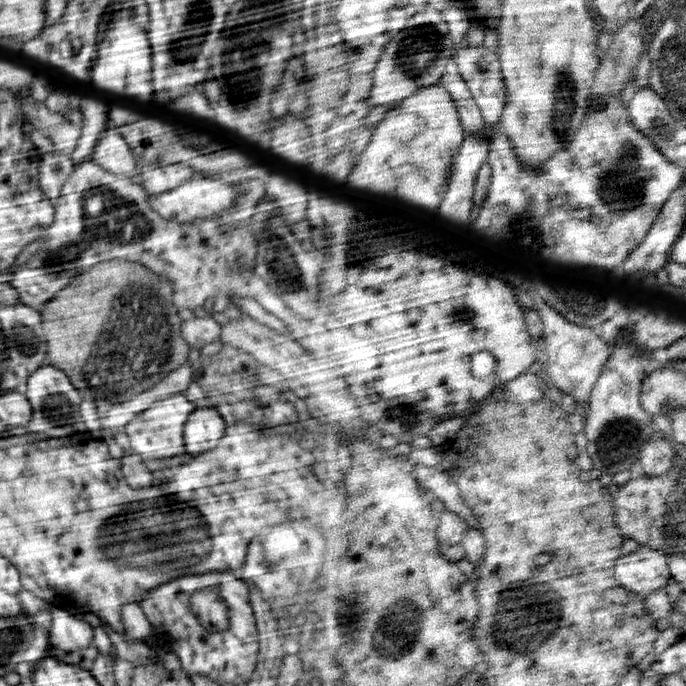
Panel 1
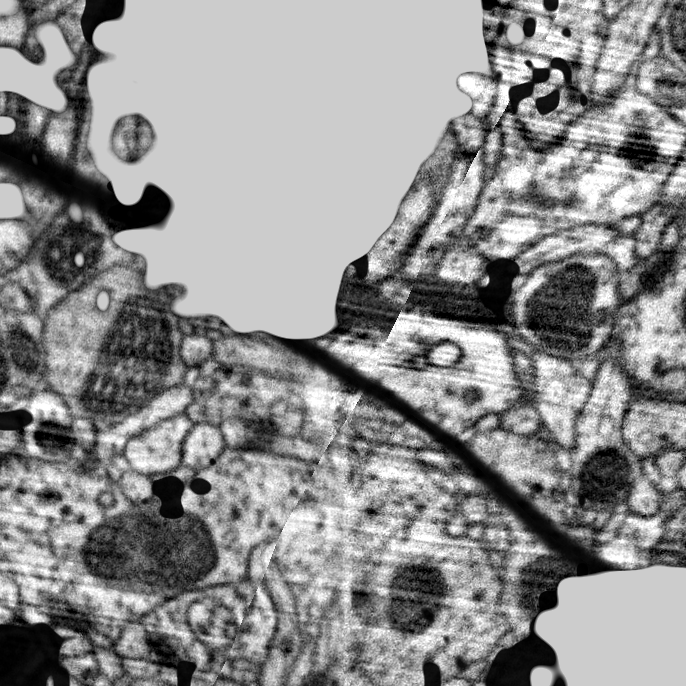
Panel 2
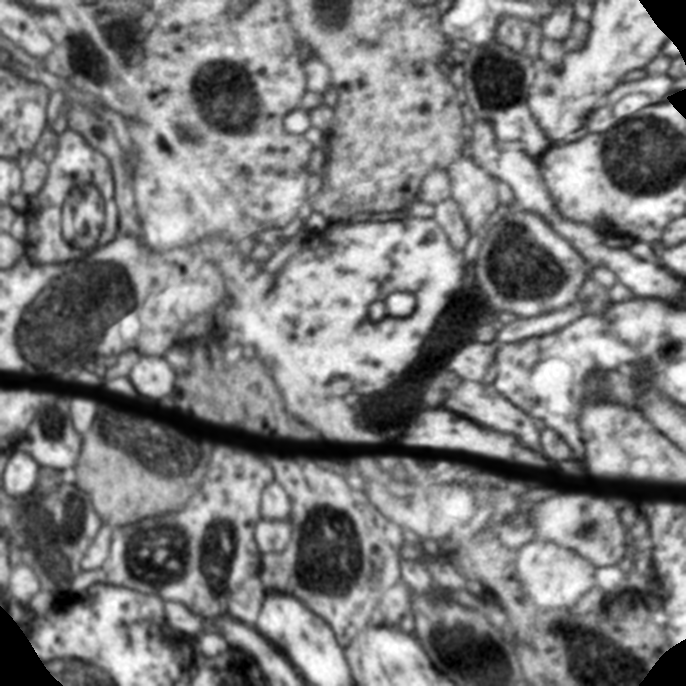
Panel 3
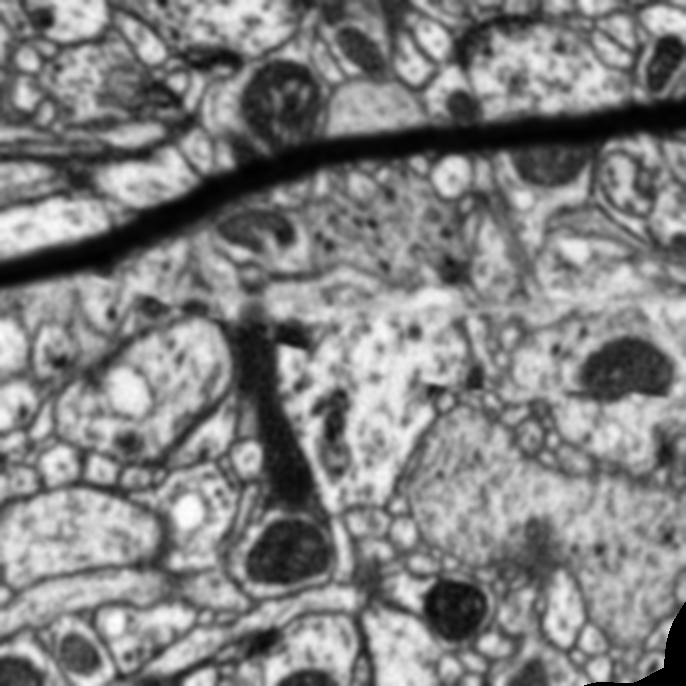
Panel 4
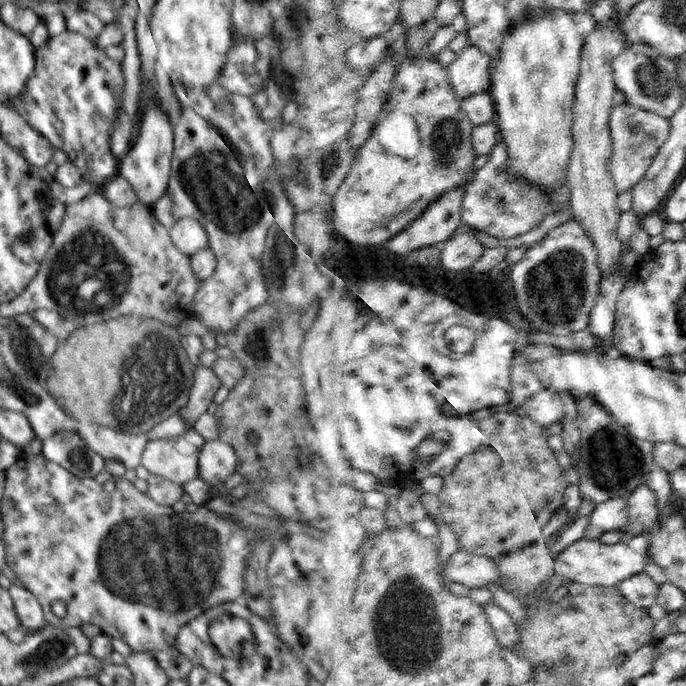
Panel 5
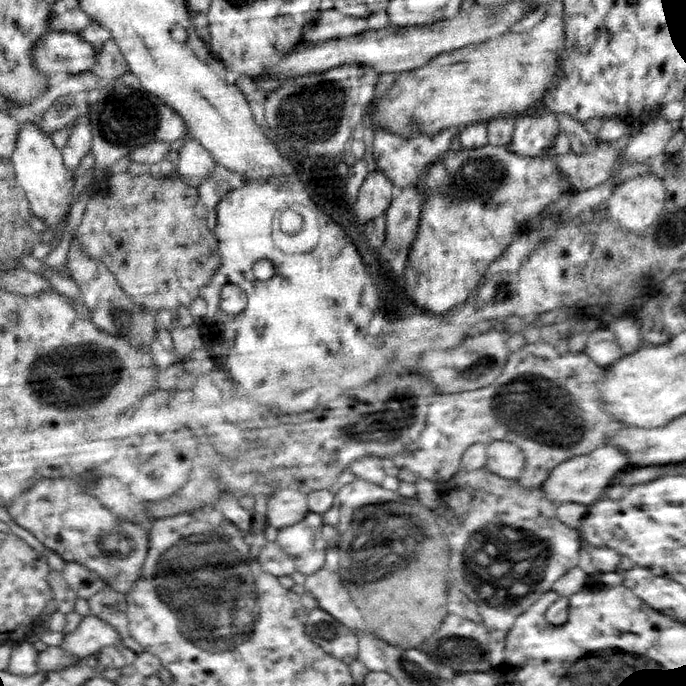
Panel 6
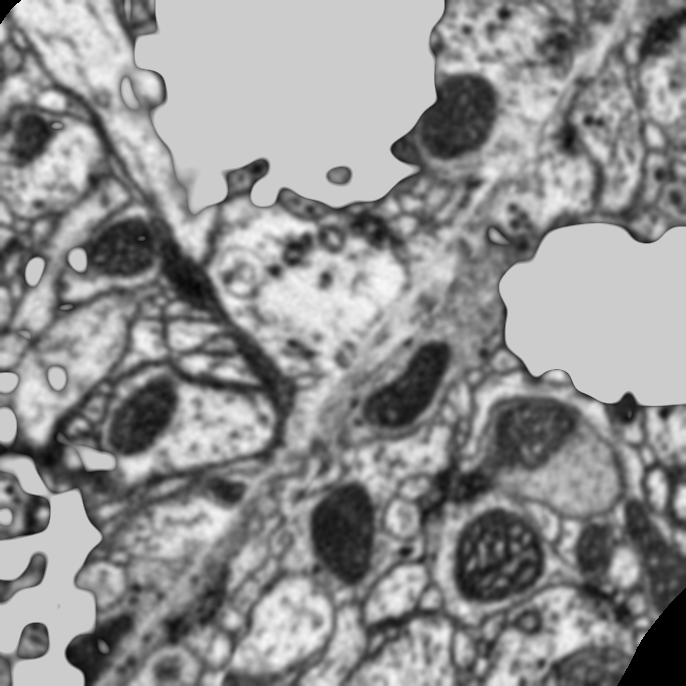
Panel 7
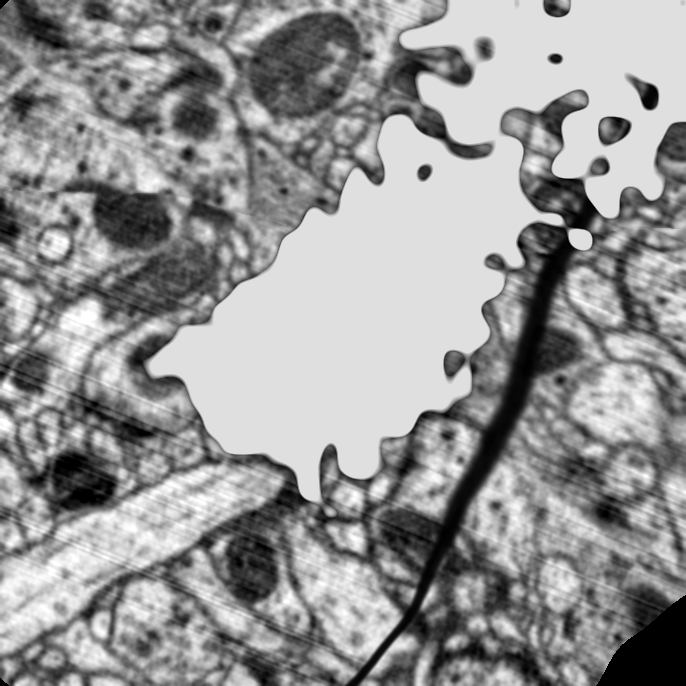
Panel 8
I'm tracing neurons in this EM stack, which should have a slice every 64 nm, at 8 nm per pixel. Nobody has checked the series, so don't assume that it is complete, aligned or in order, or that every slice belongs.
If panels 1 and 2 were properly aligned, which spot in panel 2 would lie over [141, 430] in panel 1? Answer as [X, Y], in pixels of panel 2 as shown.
[135, 449]

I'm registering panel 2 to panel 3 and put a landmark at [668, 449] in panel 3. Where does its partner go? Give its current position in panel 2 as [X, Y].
[583, 79]

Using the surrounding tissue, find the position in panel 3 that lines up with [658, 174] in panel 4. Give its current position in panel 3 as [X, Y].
[59, 194]

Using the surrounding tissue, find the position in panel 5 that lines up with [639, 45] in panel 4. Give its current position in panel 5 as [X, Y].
[19, 634]

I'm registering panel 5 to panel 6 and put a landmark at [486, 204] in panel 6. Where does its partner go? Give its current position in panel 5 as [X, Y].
[420, 147]

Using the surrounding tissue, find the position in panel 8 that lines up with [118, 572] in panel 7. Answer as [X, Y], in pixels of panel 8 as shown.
[548, 561]

